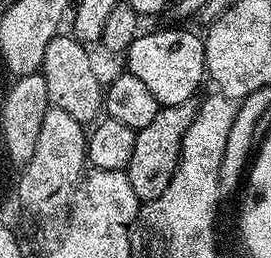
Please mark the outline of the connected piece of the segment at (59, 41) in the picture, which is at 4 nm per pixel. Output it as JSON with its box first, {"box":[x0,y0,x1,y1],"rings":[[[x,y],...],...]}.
{"box":[40,32,105,124],"rings":[[[61,32],[50,40],[50,44],[46,44],[40,70],[46,80],[49,103],[62,108],[62,112],[67,112],[69,116],[74,116],[74,120],[92,124],[101,117],[105,87],[102,82],[100,86],[100,78],[96,75],[96,66],[88,50],[89,47],[75,36]]]}

